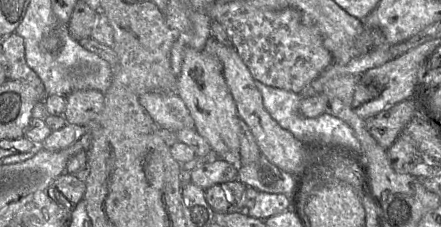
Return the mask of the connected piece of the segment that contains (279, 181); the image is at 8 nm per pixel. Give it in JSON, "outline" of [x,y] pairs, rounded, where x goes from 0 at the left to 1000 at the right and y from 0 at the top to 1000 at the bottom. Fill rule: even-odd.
{"outline":[[[592,678],[585,709],[562,727],[540,727],[540,793],[560,824],[585,841],[646,855],[664,881],[664,925],[673,925],[673,877],[685,841],[687,797],[637,749]]]}

